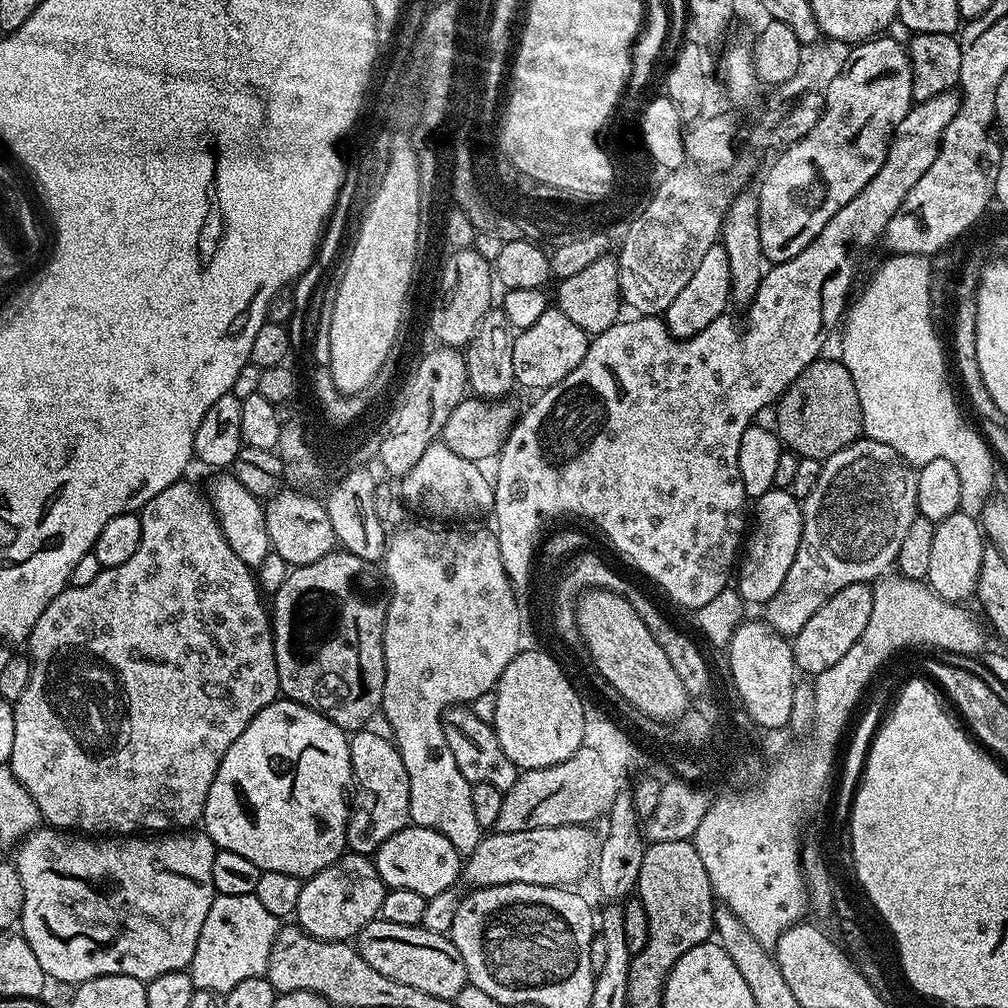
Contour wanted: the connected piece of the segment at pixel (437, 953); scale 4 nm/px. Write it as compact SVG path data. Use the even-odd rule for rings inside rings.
M377 918L359 932L354 944L361 958L369 962L378 974L413 986L422 993L450 1000L455 999L468 984L468 971L452 940L447 935L434 934L421 925L400 926Z

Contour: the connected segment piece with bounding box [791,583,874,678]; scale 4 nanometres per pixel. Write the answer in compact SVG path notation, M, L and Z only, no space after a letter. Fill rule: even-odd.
M871 583L855 584L846 586L846 590L838 590L838 594L834 594L834 598L830 598L826 606L822 606L791 641L797 669L801 673L809 672L812 678L822 670L830 670L830 666L834 666L834 662L838 662L838 658L842 658L842 654L846 654L846 650L858 642L862 630L866 630L866 622L870 622L870 609L873 606Z

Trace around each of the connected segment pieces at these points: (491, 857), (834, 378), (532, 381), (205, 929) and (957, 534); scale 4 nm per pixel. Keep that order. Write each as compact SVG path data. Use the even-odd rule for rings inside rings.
M571 824L570 826L554 826L553 828L539 828L538 830L518 830L517 832L497 832L489 831L481 835L478 846L474 851L467 853L466 859L462 864L462 880L468 883L469 889L489 888L490 886L506 886L507 884L541 884L542 886L572 886L575 880L580 880L584 875L589 875L590 869L594 864L594 853L598 848L597 837L592 837L591 827L582 824Z
M821 358L814 361L775 401L776 424L774 431L781 445L797 456L826 461L838 450L861 439L862 406L858 406L858 390L854 390L854 378L846 370L843 360Z
M549 306L536 319L534 326L526 326L515 333L512 341L512 361L514 362L516 384L519 387L543 390L562 382L562 378L566 378L566 374L570 374L570 370L574 370L578 366L578 362L582 362L582 358L586 358L589 343L590 337L587 332L582 330L582 326L576 325L571 318L566 318L566 314L562 314L560 308Z
M255 894L216 895L206 922L202 922L198 946L194 946L190 965L192 984L196 989L225 993L234 990L238 982L246 982L246 978L267 976L270 950L281 927L281 917L270 914Z
M959 511L950 514L950 518L935 521L927 584L952 604L971 601L978 582L978 570L982 570L985 549L986 537L977 517Z

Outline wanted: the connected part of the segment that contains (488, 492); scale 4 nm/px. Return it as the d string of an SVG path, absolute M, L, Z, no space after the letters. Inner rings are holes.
M434 443L422 454L422 458L418 458L418 462L414 462L414 468L399 481L399 499L401 501L404 499L414 511L421 512L424 515L421 517L435 518L440 522L450 522L450 519L462 516L480 516L483 512L491 513L494 509L493 485L490 483L489 477L487 480L480 473L480 468L481 465L475 460L458 458L458 454L454 454L444 443Z

